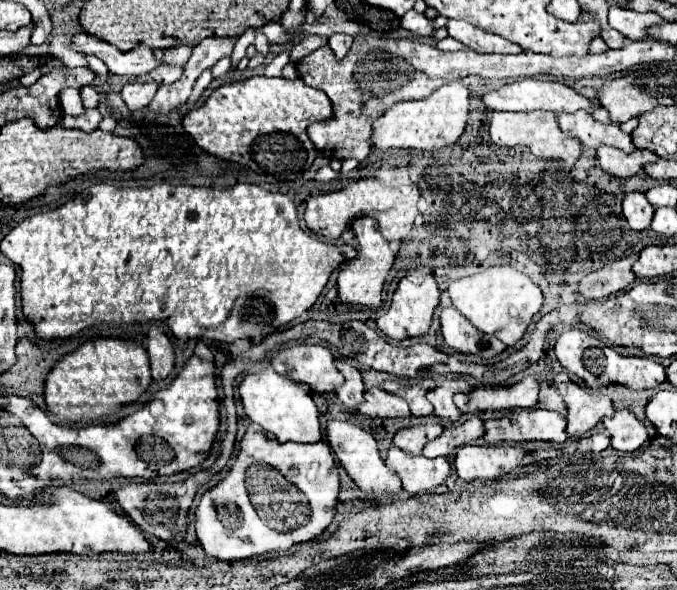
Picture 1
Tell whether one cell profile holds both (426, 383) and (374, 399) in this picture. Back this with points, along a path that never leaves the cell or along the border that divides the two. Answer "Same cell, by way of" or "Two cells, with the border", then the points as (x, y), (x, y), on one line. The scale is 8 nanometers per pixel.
Two cells, with the border (381, 388), (385, 392), (390, 392), (406, 400), (412, 415)

